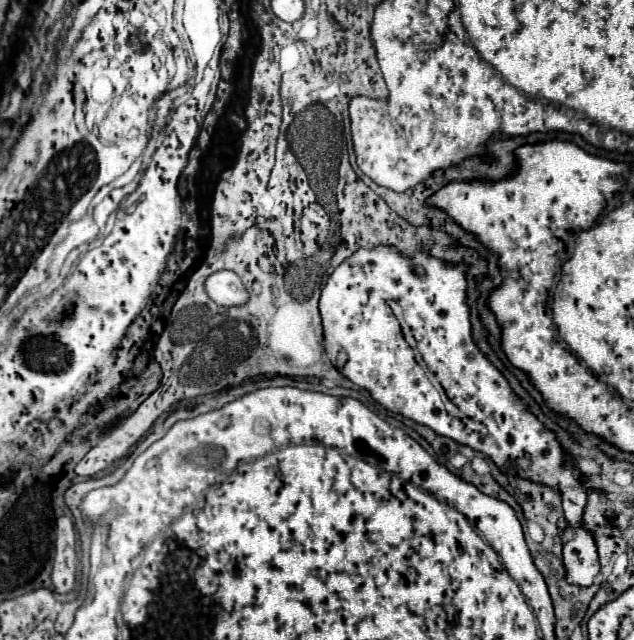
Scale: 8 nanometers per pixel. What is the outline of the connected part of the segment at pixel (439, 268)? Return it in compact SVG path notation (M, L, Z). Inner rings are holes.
M376 246L372 250L358 250L350 258L346 258L328 278L326 286L320 294L320 316L324 326L324 350L334 366L340 366L340 372L350 378L360 388L366 388L376 402L384 408L404 414L406 418L420 422L432 428L440 436L448 436L460 444L470 446L492 458L500 470L518 474L522 478L530 478L540 484L548 484L562 494L562 508L568 530L575 533L575 538L563 544L562 556L566 568L566 580L578 586L590 586L600 572L597 546L593 535L582 526L584 506L586 506L586 492L578 480L578 470L570 458L562 454L560 444L556 442L552 432L540 432L542 424L534 414L530 414L524 404L514 396L506 378L480 354L470 338L470 310L464 304L466 300L466 278L462 266L446 266L444 262L430 258L426 252L416 252L412 260L406 260L398 254L392 246ZM414 266L424 268L424 276L414 274ZM390 302L398 302L404 308L404 320L412 328L412 336L418 342L418 352L426 362L428 370L436 376L442 384L446 396L460 408L464 414L462 418L450 416L440 394L428 380L422 366L416 362L414 350L408 346L402 326L394 316L394 310L388 308Z

